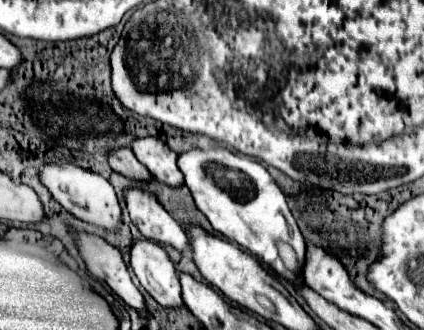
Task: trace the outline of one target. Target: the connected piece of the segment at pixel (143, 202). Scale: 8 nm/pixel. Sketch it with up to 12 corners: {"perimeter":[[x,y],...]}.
{"perimeter":[[126,188],[130,220],[144,238],[190,250],[184,228],[156,194]]}

